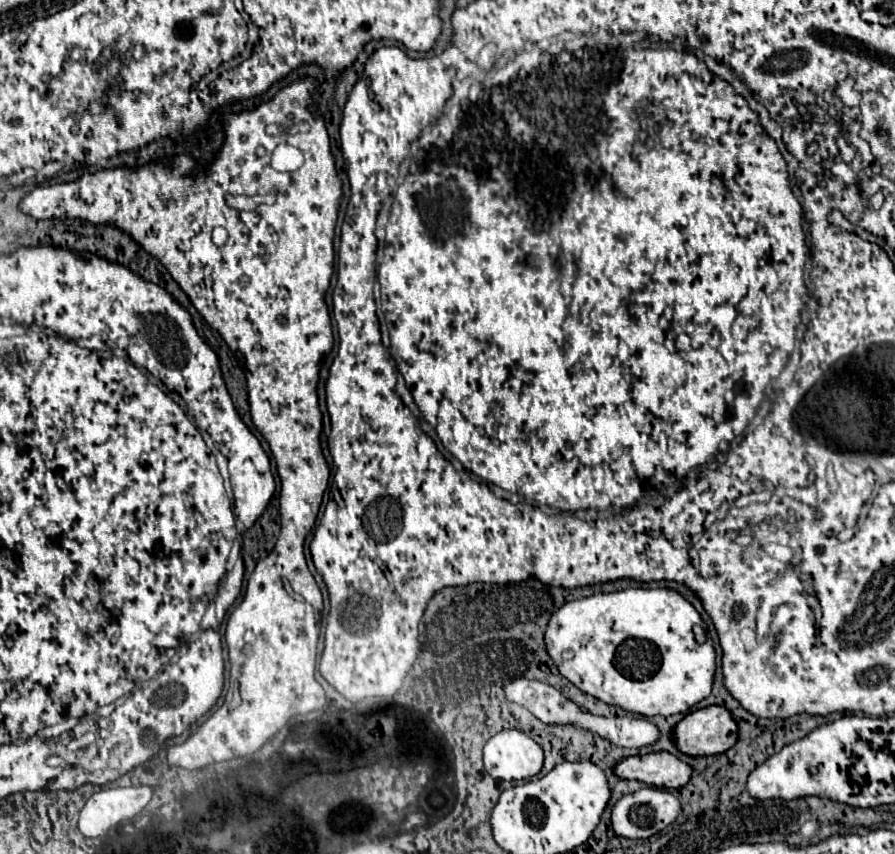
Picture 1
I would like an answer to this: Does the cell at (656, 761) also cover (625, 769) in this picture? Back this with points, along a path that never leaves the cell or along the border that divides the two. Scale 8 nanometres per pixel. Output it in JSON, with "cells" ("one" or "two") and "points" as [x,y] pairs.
{"cells":"one","points":[[641,766]]}

